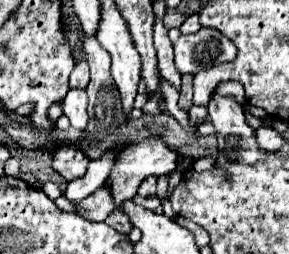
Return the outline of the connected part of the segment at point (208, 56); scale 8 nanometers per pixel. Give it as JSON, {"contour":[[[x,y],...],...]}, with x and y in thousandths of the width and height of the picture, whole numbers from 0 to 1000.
{"contour":[[[696,110],[675,134],[626,142],[606,173],[606,260],[626,291],[682,291],[744,252],[806,236],[820,189],[765,126],[737,110]]]}

